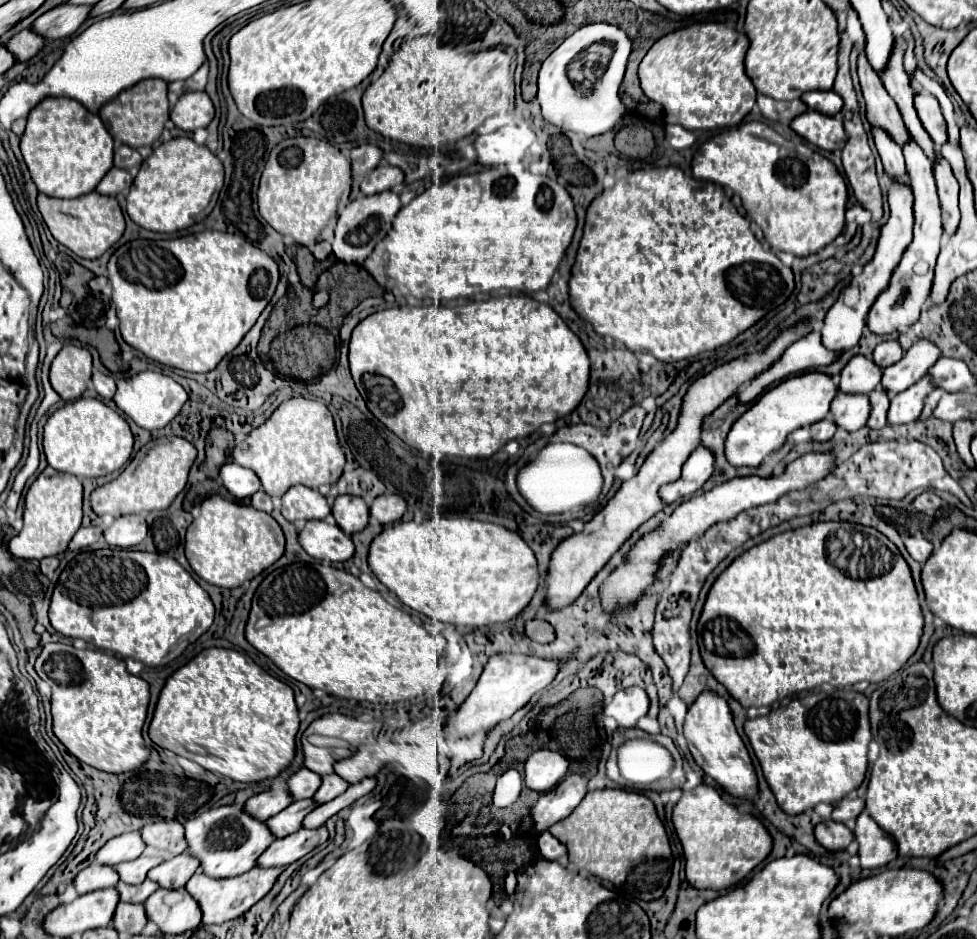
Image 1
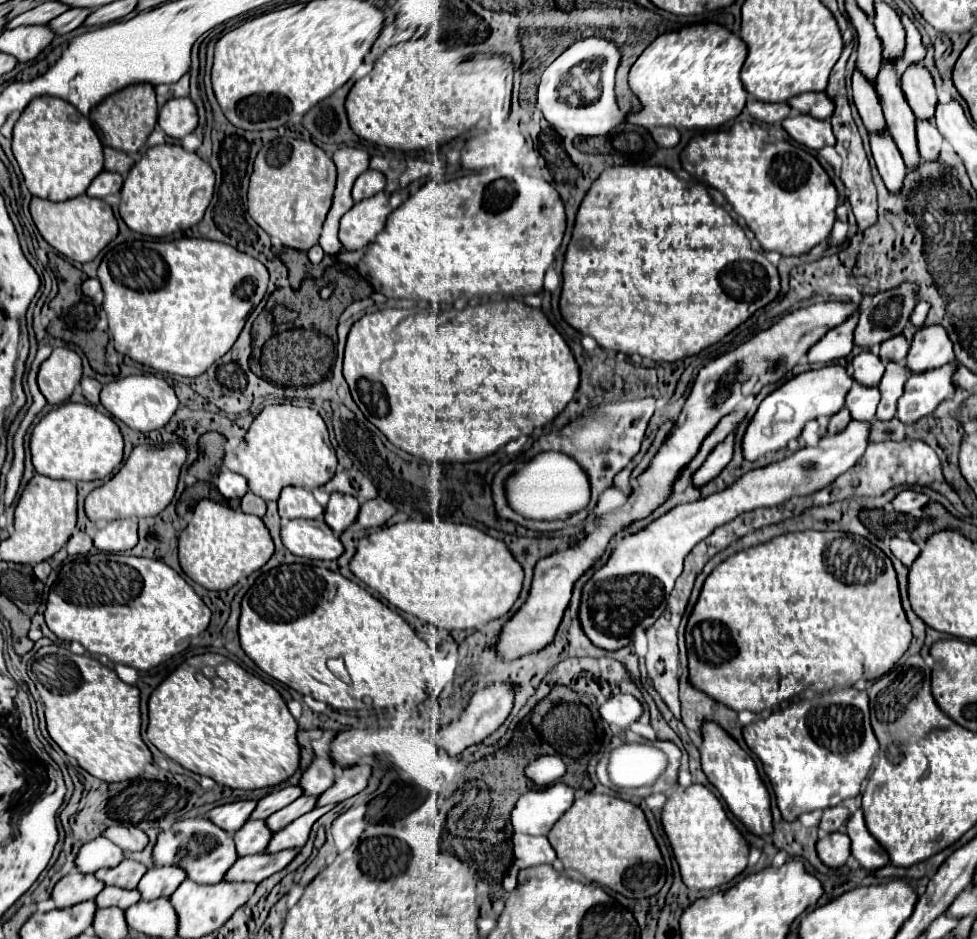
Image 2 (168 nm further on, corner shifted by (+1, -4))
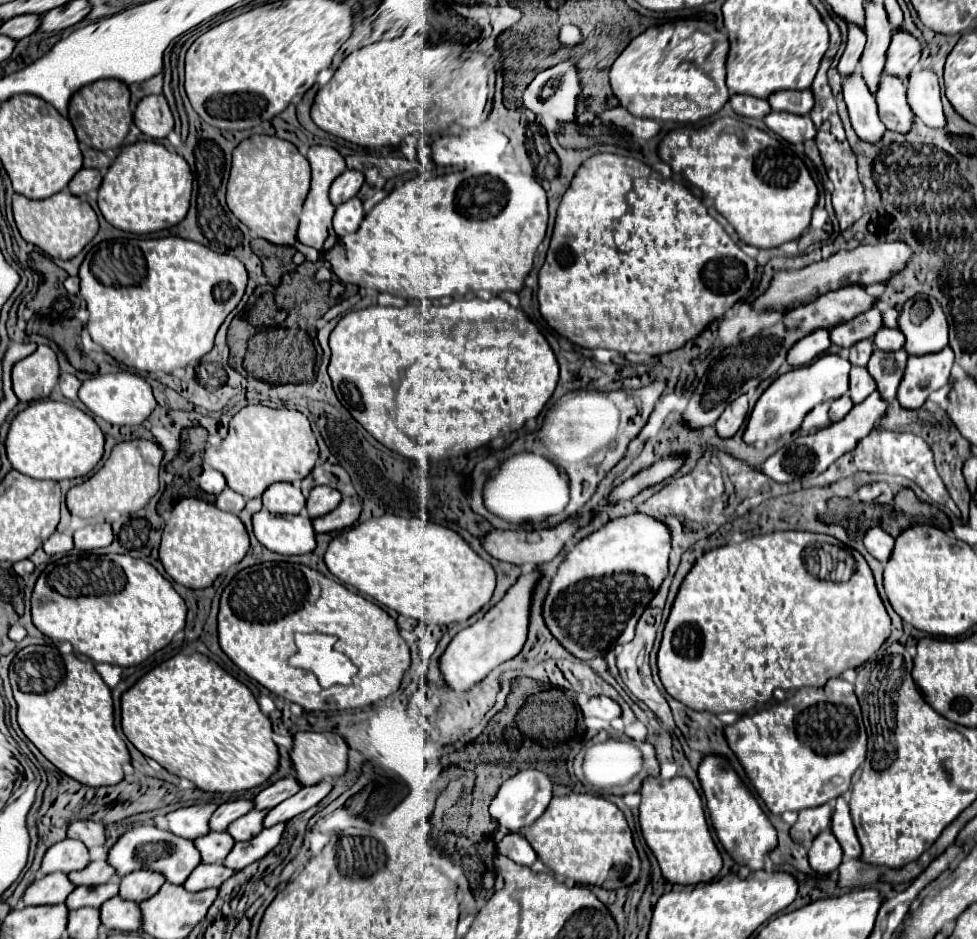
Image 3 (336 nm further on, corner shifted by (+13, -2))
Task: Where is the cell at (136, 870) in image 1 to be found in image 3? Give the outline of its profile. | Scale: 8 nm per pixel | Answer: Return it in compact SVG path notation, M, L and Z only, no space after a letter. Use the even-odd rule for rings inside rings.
M103 859L103 861L91 861L85 869L69 873L69 879L71 879L75 885L95 887L95 885L103 885L103 883L111 881L113 875L115 875L115 869Z

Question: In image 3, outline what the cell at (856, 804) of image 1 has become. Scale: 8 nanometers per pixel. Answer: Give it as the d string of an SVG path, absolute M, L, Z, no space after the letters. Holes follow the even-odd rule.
M829 801L821 807L815 807L815 809L799 811L797 823L791 827L791 837L797 843L807 843L807 841L815 839L815 835L829 829L833 809L835 809L835 801Z

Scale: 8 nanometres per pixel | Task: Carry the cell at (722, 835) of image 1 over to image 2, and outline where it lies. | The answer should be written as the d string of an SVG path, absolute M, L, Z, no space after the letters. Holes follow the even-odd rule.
M699 783L673 791L661 811L663 831L669 839L673 855L679 863L681 879L689 889L715 889L729 883L747 867L749 847L737 827L727 819L719 799Z

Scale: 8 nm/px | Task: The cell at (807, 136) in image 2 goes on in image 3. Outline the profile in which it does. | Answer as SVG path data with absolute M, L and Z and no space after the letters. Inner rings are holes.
M773 111L763 119L765 125L789 143L805 143L815 137L815 127L807 115L791 115L785 111Z

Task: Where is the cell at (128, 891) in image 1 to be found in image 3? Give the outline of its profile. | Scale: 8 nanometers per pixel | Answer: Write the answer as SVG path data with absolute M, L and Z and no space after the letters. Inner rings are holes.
M111 881L97 887L75 887L75 891L67 897L69 909L81 909L81 907L101 907L107 899L119 895L119 883Z

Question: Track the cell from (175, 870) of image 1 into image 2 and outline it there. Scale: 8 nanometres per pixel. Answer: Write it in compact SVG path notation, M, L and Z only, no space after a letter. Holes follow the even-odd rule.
M177 865L173 867L151 867L139 881L137 891L141 893L141 899L151 901L157 897L171 897L175 889L185 881L183 869Z

